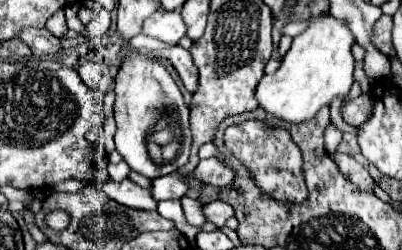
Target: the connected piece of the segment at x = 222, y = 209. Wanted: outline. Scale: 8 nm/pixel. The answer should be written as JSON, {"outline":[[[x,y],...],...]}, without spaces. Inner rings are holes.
{"outline":[[[220,201],[204,205],[204,207],[202,207],[202,211],[204,211],[204,217],[206,217],[206,221],[214,223],[218,229],[220,229],[220,227],[224,227],[226,219],[234,215],[232,207],[228,207],[228,203],[220,203]]]}

